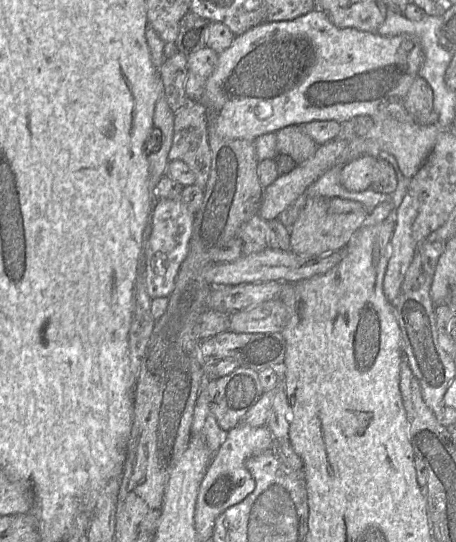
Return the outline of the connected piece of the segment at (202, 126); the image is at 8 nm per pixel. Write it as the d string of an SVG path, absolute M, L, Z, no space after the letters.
M187 102L174 116L169 162L185 162L195 175L195 185L205 188L211 169L208 111L201 102Z

